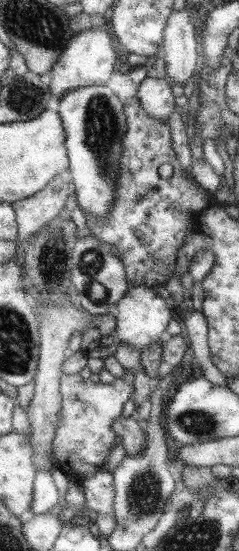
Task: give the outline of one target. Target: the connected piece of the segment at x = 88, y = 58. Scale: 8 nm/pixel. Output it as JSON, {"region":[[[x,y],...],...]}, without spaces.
{"region":[[[87,29],[77,33],[61,53],[59,60],[51,67],[51,92],[57,100],[77,87],[107,85],[107,79],[113,73],[117,53],[111,45],[111,35],[103,29]]]}

